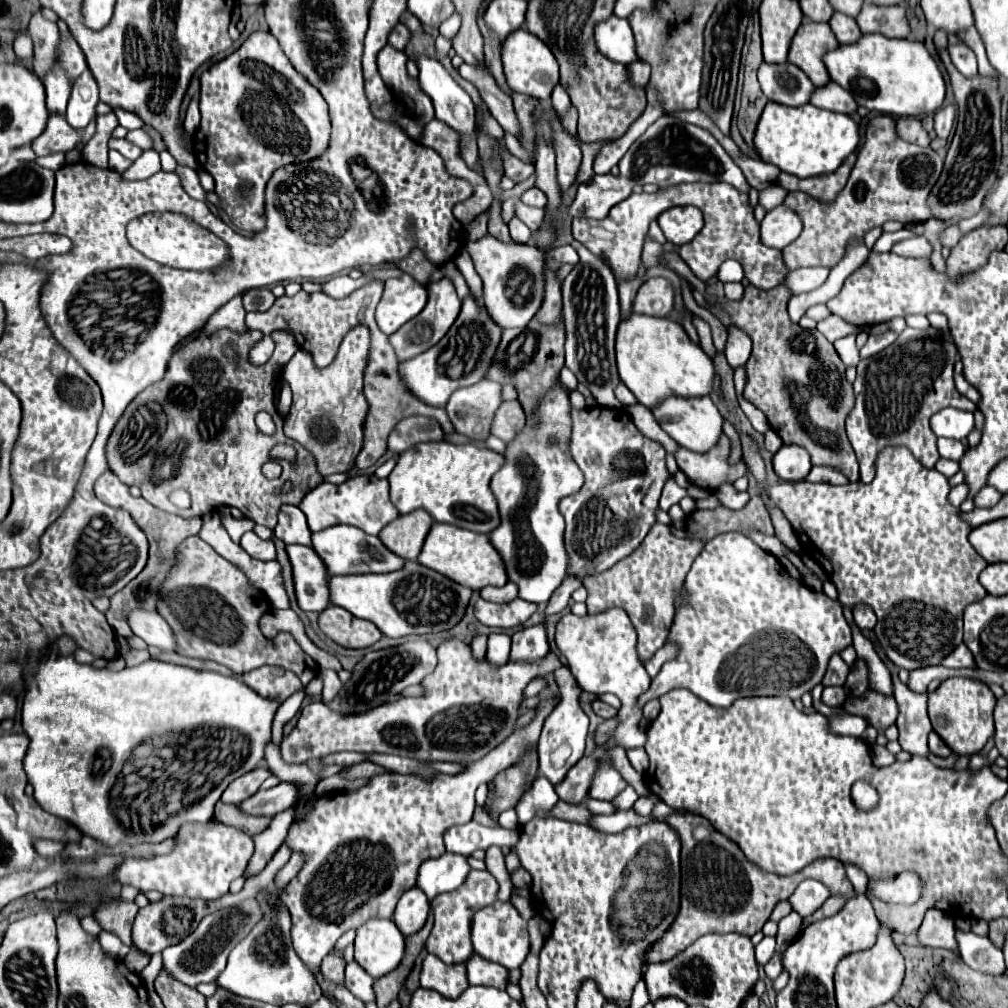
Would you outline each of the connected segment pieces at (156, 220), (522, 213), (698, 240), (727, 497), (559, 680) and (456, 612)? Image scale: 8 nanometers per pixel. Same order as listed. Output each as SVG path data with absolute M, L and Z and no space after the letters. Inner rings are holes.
M147 213L130 221L126 236L131 246L149 259L177 269L217 269L229 259L227 247L217 235L181 213Z
M521 201L515 203L515 217L519 217L531 231L535 231L539 225L541 225L541 219L543 219L543 209L533 209L533 207L527 207L523 205Z
M681 183L671 185L667 189L659 189L657 193L633 193L629 199L611 207L609 215L601 223L593 223L593 219L575 219L573 221L573 237L595 255L605 255L613 273L619 277L637 275L641 263L641 249L649 229L649 223L657 219L663 211L677 205L693 205L701 209L704 225L689 245L681 247L681 259L689 265L693 275L701 281L709 281L717 275L719 265L725 259L735 259L741 263L747 281L763 291L769 291L781 285L789 273L783 255L779 249L771 249L759 239L759 223L753 215L753 207L749 203L747 193L739 193L729 183Z
M727 483L721 489L717 489L715 493L721 499L723 506L731 510L743 509L749 503L749 495L747 493L739 493L739 491L733 489L733 485L727 485Z
M559 667L555 673L555 683L559 685L561 693L561 703L551 711L551 715L545 719L537 749L539 749L539 773L547 777L553 785L557 785L565 773L583 757L585 753L585 739L587 739L587 727L589 727L589 717L583 713L579 705L579 695L581 689L577 681L573 679L571 671L567 667Z
M407 561L401 569L391 573L367 573L367 575L331 575L329 597L333 605L339 605L359 619L373 621L387 637L405 637L421 633L437 633L455 627L471 599L471 589L457 585L445 575Z

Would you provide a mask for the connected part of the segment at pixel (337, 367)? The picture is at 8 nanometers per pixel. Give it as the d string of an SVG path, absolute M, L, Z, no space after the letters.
M355 327L343 339L339 355L329 367L317 369L311 355L299 349L283 369L283 379L293 389L293 405L285 417L283 433L301 443L315 457L317 471L323 477L347 471L363 447L363 417L367 411L367 401L363 397L363 369L367 353L369 329Z

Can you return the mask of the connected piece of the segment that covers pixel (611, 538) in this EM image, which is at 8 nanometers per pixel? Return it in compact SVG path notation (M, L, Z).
M587 407L587 409L583 409L583 411L575 411L575 409L573 409L571 415L573 415L571 457L575 459L575 463L579 465L579 469L585 473L585 485L581 487L579 493L565 497L565 499L559 503L559 511L561 511L561 515L565 517L565 523L567 523L567 527L565 527L565 549L567 549L567 553L569 553L569 569L567 569L567 573L569 573L569 575L579 575L579 579L583 579L583 577L589 575L589 573L601 573L601 571L609 569L611 565L615 565L615 563L621 561L623 557L631 555L633 549L641 543L641 539L647 535L649 527L655 523L655 509L659 507L661 489L663 489L663 485L665 485L665 481L667 481L667 477L669 477L669 471L667 471L667 467L665 467L665 449L663 449L663 445L657 443L657 441L653 441L653 439L649 439L649 437L645 437L645 435L635 427L635 423L631 421L631 415L629 415L627 409L617 409L617 411L615 411L615 409L607 409L607 407Z

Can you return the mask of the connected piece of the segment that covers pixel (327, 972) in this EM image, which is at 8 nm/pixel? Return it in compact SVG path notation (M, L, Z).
M327 955L321 963L321 973L325 975L325 979L329 981L335 981L339 985L343 985L343 971L345 971L345 961L343 961L343 955Z

